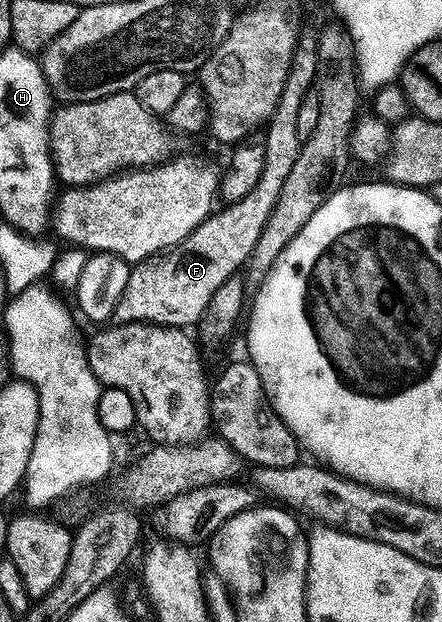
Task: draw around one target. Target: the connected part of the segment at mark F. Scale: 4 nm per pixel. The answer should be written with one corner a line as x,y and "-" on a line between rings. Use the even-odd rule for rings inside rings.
307,34
300,39
281,102
265,130
265,168
256,189
244,200
224,207
224,212
216,211
176,248
134,265
128,286
116,306
113,317
116,325
160,324
166,328
194,329
194,324
201,323
210,308
212,311
221,286
238,277
242,268
248,267
253,250
257,250
257,242
261,242
261,234
281,198
281,190
285,190
285,182
289,182
289,174
293,174
293,166
297,166
297,158
304,146
297,122
300,121
302,103
312,95
318,78
319,42
314,35

